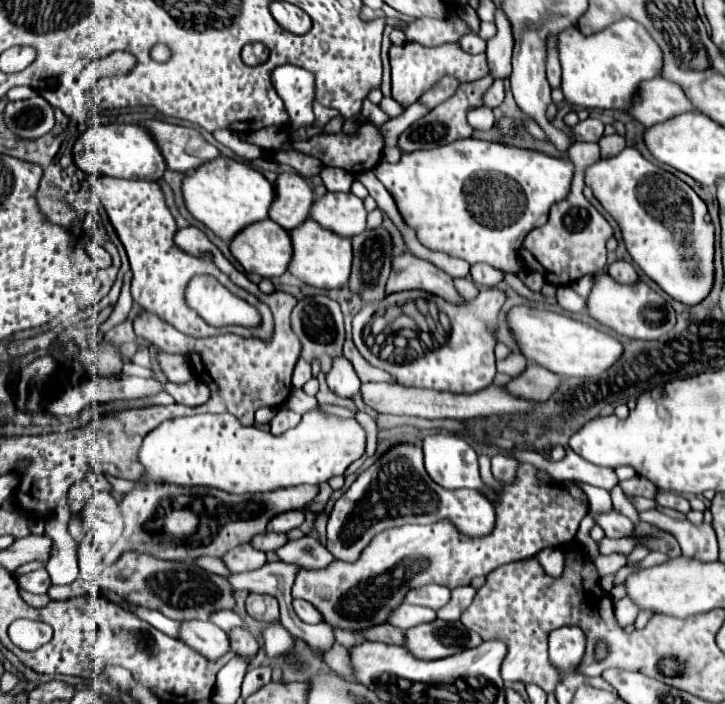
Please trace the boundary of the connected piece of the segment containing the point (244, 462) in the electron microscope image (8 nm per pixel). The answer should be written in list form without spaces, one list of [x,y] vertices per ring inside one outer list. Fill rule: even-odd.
[[[314,407],[302,415],[302,421],[298,423],[298,427],[278,437],[254,425],[244,427],[238,423],[236,417],[228,413],[170,419],[146,435],[140,449],[140,463],[146,469],[142,479],[168,481],[184,487],[208,485],[228,493],[262,493],[262,491],[272,491],[278,487],[290,487],[300,483],[320,485],[334,475],[344,475],[348,465],[360,459],[364,451],[366,451],[366,431],[356,419],[340,419],[336,415],[324,415],[320,407]]]

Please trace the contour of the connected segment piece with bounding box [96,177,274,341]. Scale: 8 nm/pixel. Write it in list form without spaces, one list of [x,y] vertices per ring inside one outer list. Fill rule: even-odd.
[[[100,177],[96,181],[100,181],[102,191],[106,191],[106,213],[110,217],[124,249],[128,251],[128,259],[130,259],[132,273],[134,273],[134,277],[132,277],[132,297],[134,297],[136,303],[142,305],[142,309],[160,315],[162,319],[172,323],[178,331],[182,331],[186,335],[192,335],[192,337],[212,337],[212,335],[222,335],[222,333],[236,333],[244,339],[246,337],[258,339],[256,335],[260,335],[262,341],[272,339],[274,319],[266,303],[262,303],[260,299],[256,299],[248,291],[236,287],[212,263],[212,259],[208,255],[198,259],[198,257],[192,257],[186,251],[176,247],[176,243],[174,243],[176,221],[170,215],[166,203],[164,203],[162,189],[156,183],[124,181],[124,179],[114,179],[114,177]],[[202,273],[216,277],[218,283],[228,287],[230,293],[234,293],[234,295],[246,299],[250,305],[254,305],[262,315],[262,325],[256,327],[256,329],[244,329],[244,327],[212,327],[212,325],[204,323],[204,319],[200,319],[200,315],[196,315],[196,311],[192,311],[188,307],[188,303],[184,303],[184,291],[186,291],[190,279],[194,275],[202,275]]]

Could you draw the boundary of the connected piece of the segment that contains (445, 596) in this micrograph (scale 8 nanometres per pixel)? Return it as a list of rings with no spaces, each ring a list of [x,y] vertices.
[[[424,585],[418,589],[408,591],[408,595],[404,597],[404,603],[412,603],[412,605],[424,605],[430,609],[440,609],[450,601],[450,589],[448,587],[440,587],[440,585]]]

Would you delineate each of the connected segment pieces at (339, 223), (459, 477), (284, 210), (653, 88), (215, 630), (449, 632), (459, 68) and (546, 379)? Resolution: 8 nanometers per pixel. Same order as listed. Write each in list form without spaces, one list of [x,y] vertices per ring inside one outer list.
[[[328,191],[324,197],[316,199],[312,219],[342,237],[354,237],[366,229],[366,209],[362,199],[358,199],[354,193]]]
[[[430,435],[424,439],[424,467],[432,481],[446,489],[484,487],[476,451],[456,435]]]
[[[280,173],[276,179],[276,199],[272,201],[270,219],[290,231],[304,223],[314,203],[314,193],[308,181],[296,173]]]
[[[656,77],[648,79],[648,83],[640,83],[640,91],[636,93],[636,99],[632,99],[632,107],[628,107],[626,113],[644,127],[652,127],[692,109],[692,103],[676,83]]]
[[[194,619],[192,623],[180,623],[178,639],[184,645],[192,647],[194,651],[202,653],[210,661],[216,661],[230,651],[228,635],[210,621],[208,623],[196,623],[196,619]]]
[[[434,619],[430,623],[420,623],[404,631],[404,647],[424,661],[444,659],[482,643],[476,631],[466,629],[460,621]]]
[[[406,42],[400,47],[390,47],[390,67],[392,67],[392,97],[402,105],[408,107],[416,99],[420,99],[438,79],[450,75],[464,81],[476,81],[488,75],[486,55],[470,55],[458,43],[446,43],[440,47],[424,47],[419,43]]]
[[[528,363],[518,377],[514,377],[510,383],[504,385],[504,389],[510,389],[520,399],[540,401],[540,399],[548,399],[558,389],[558,385],[560,385],[558,375],[546,371],[544,367]]]

